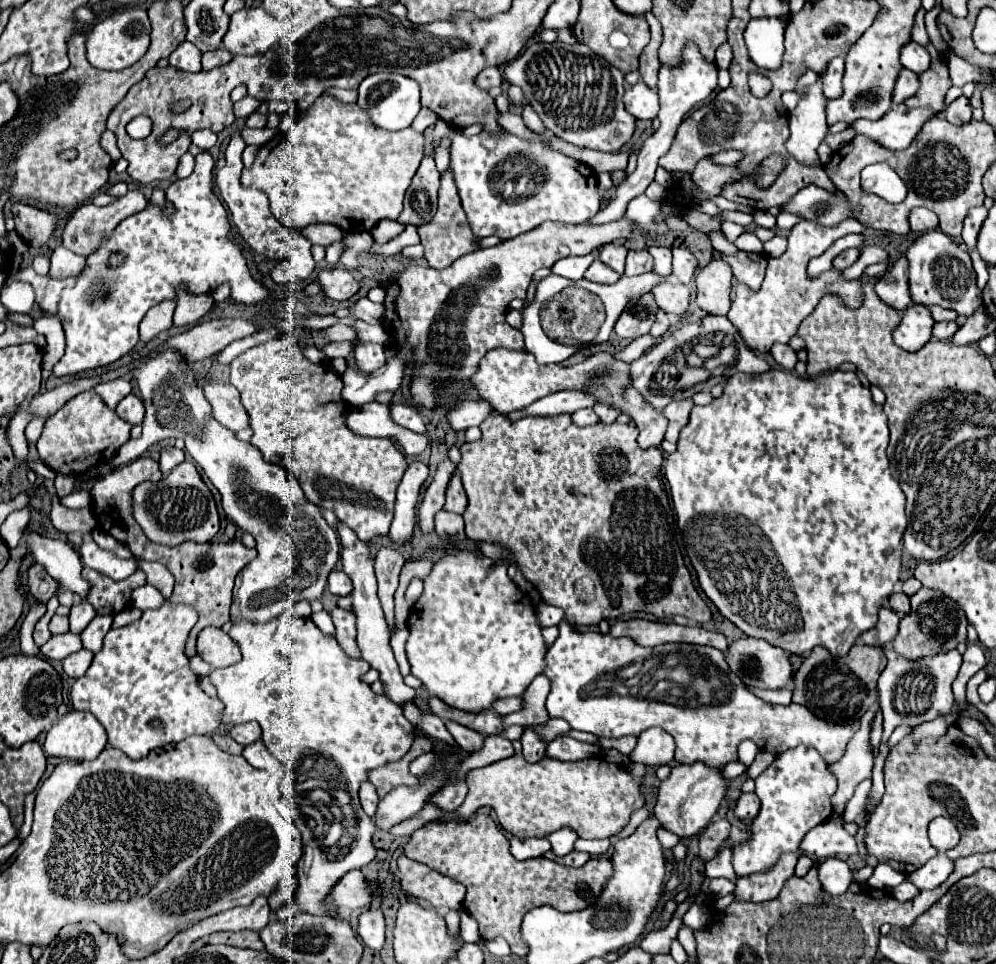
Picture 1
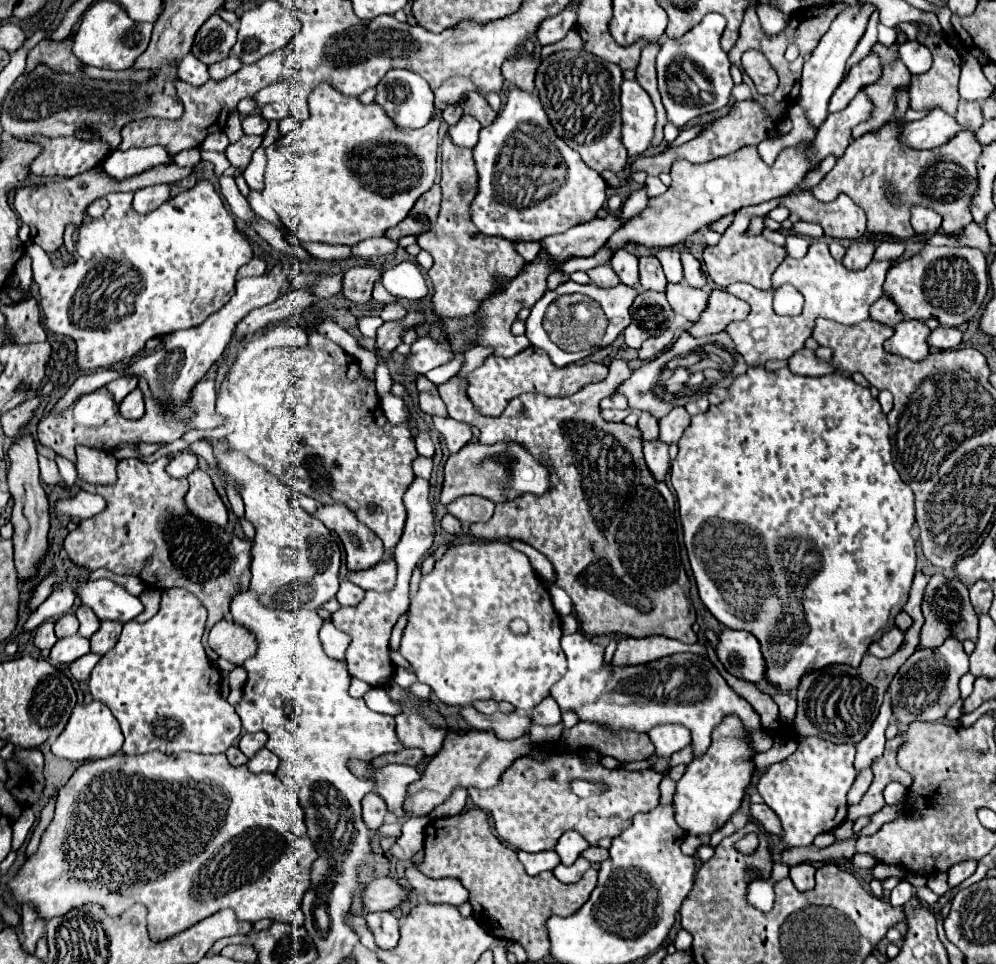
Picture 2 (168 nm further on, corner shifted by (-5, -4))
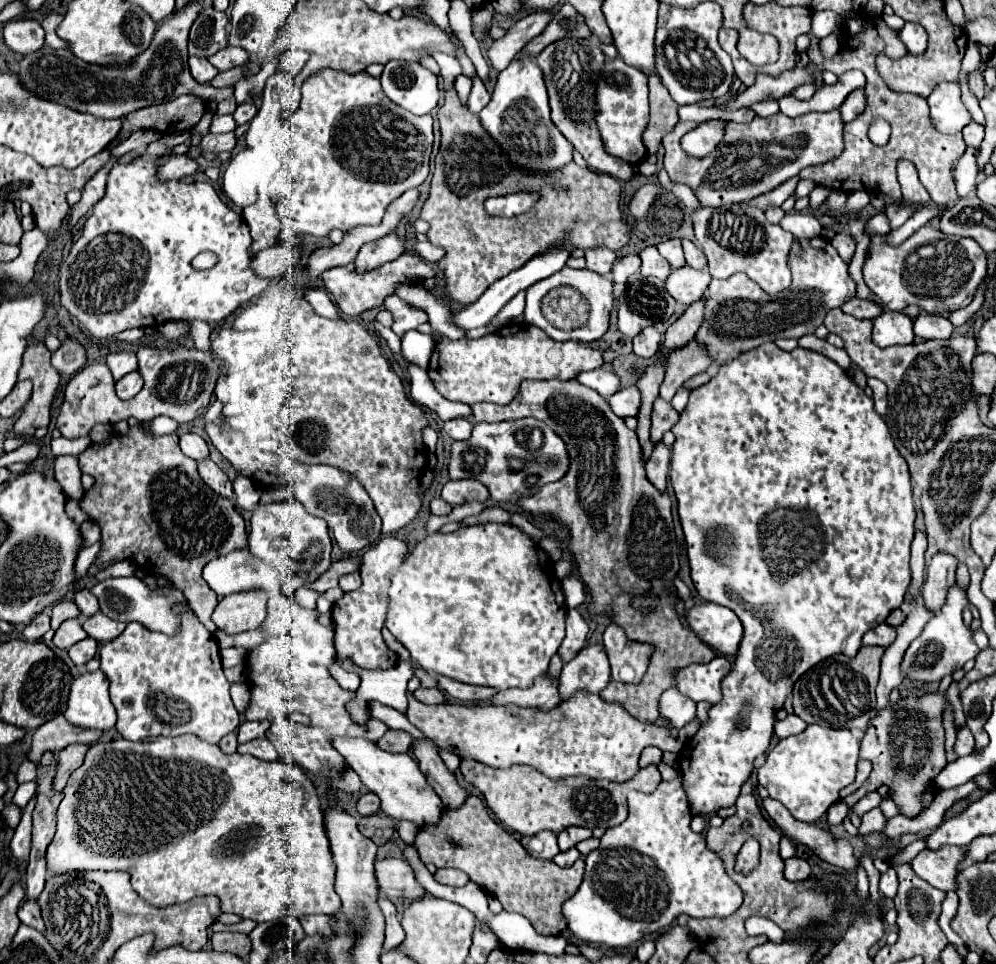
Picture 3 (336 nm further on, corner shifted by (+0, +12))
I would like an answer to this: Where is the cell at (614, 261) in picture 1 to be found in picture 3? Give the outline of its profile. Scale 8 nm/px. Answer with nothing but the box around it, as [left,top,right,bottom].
[613,254,641,284]

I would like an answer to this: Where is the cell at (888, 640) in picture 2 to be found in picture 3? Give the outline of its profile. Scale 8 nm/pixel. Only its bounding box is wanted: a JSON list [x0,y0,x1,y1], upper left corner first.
[863,624,897,648]

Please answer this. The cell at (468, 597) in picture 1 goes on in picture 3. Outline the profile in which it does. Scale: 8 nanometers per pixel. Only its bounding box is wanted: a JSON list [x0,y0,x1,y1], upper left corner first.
[385,524,567,690]

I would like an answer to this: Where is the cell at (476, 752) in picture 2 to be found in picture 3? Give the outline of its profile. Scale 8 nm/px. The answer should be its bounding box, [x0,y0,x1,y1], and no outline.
[407,690,683,782]

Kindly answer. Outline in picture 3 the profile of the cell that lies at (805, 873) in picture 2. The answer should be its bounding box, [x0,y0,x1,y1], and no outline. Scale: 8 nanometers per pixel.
[783,858,811,882]

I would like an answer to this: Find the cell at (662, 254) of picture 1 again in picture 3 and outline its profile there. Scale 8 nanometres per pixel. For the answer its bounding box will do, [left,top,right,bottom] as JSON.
[657,240,685,268]

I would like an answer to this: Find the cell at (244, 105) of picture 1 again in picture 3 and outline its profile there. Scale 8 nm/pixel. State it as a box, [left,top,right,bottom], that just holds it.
[279,50,309,76]

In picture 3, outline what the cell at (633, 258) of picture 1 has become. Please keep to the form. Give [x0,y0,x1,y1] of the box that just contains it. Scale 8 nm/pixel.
[639,246,671,280]

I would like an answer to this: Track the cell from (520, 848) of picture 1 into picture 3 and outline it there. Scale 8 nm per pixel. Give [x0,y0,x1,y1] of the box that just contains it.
[521,830,559,858]

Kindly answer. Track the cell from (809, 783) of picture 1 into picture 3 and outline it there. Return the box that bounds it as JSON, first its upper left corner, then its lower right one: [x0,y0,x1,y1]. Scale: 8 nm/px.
[759,724,859,822]

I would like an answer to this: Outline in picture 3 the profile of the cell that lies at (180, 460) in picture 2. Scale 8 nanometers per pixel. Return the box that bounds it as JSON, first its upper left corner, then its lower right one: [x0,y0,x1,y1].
[179,432,209,460]

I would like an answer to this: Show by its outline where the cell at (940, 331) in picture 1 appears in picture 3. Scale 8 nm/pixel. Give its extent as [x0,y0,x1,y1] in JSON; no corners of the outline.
[915,314,953,340]

